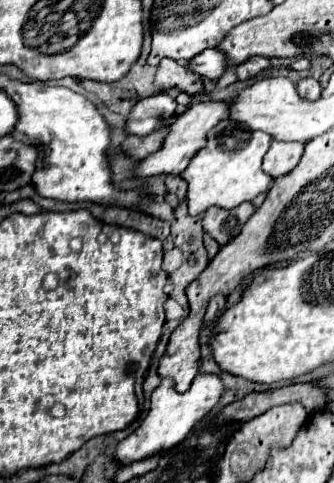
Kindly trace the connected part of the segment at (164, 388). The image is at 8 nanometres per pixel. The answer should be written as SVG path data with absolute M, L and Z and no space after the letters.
M197 374L197 378L193 380L191 388L185 394L179 394L169 378L163 378L161 384L151 394L151 406L145 420L135 432L131 432L125 440L117 444L113 456L117 458L117 462L121 462L121 466L127 466L135 460L143 460L155 454L157 450L169 450L177 446L193 430L193 426L199 424L209 414L209 410L219 402L223 390L225 390L223 382L213 374Z

